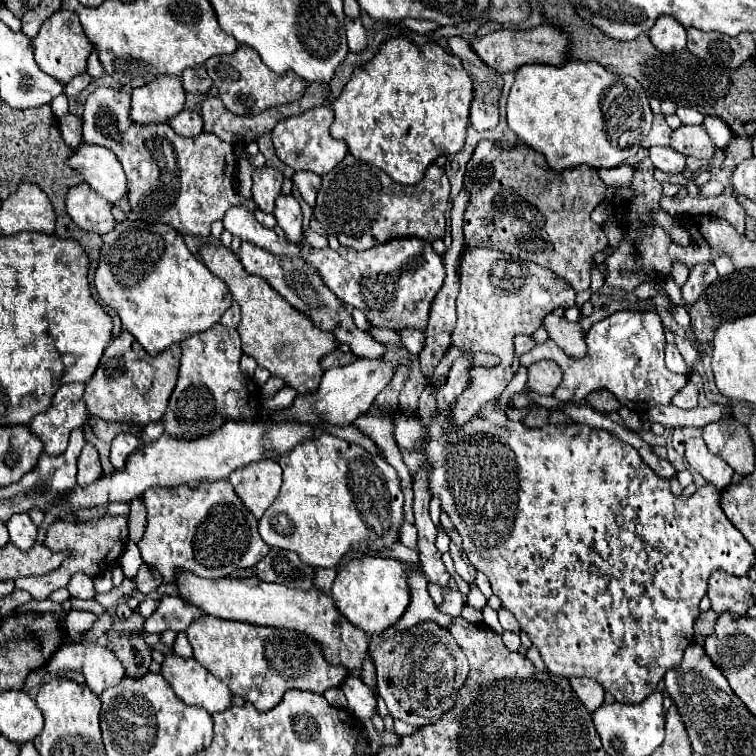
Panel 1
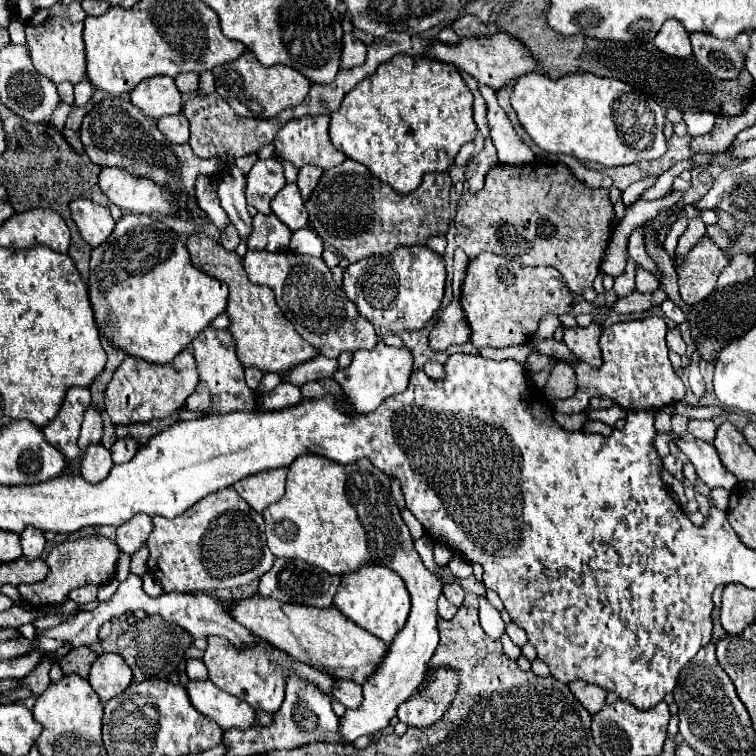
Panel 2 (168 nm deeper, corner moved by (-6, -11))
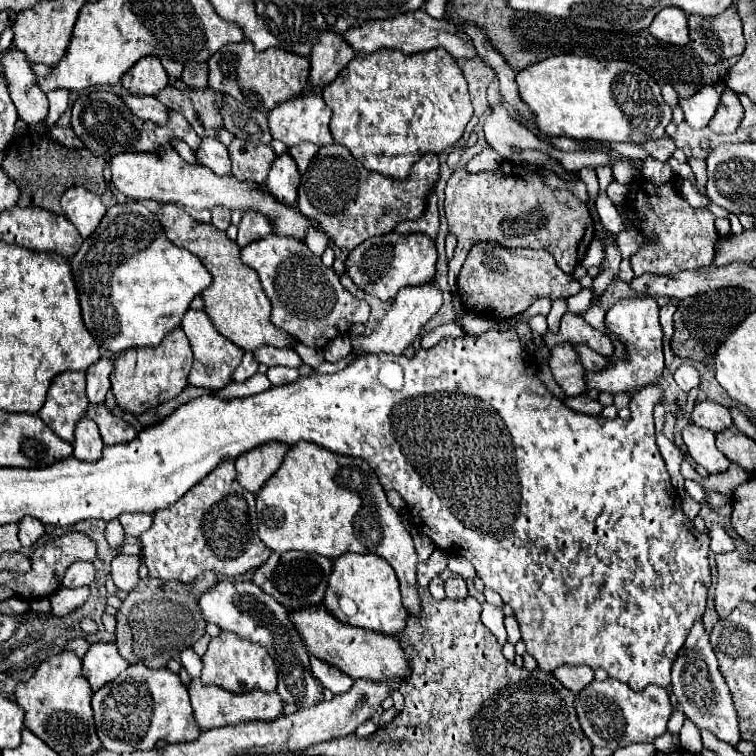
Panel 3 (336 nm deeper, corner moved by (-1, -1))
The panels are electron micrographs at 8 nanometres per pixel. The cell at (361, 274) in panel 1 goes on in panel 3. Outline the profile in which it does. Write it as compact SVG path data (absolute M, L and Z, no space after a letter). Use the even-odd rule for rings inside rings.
M389 232L361 242L349 254L345 262L345 270L349 278L357 284L357 288L365 290L371 296L377 296L379 300L391 302L399 288L419 286L429 282L435 276L435 262L437 262L437 250L435 250L435 242L429 236L421 232L415 234Z

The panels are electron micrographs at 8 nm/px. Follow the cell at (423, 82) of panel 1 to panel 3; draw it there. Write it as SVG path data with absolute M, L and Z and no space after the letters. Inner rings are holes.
M433 48L405 56L399 50L377 50L371 54L359 52L343 68L343 72L323 88L323 100L333 110L331 134L337 144L349 148L349 152L367 168L389 178L405 180L411 166L427 152L439 154L453 146L471 120L473 106L469 100L467 82L461 68L443 48Z

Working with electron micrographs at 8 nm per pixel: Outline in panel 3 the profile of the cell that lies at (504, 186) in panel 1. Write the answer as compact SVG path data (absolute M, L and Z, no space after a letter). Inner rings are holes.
M505 160L495 172L477 172L471 174L463 168L457 168L445 186L445 212L449 222L449 232L457 236L457 248L453 258L467 258L467 252L477 242L497 242L507 248L543 248L557 260L557 266L571 274L575 266L583 260L589 242L595 236L593 218L585 204L581 204L569 190L551 190L545 186L539 174L525 170L519 164Z

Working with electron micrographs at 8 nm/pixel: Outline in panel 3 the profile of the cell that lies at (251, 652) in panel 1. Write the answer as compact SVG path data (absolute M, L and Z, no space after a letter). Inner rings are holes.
M221 632L221 636L213 638L207 652L201 658L203 670L201 670L201 682L205 686L219 686L233 694L245 694L255 688L273 692L277 688L277 668L265 646L253 644L249 640L237 638L237 634Z

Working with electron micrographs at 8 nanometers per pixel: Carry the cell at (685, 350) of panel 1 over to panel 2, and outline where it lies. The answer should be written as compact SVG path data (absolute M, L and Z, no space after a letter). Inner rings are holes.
M678 328L668 330L666 340L668 340L668 348L670 348L672 352L676 352L676 354L680 354L680 356L686 356L686 344L684 344L684 340L682 340Z

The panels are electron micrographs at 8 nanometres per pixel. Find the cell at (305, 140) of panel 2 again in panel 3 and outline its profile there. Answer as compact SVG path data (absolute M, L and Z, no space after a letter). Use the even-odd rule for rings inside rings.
M307 92L301 94L297 98L279 102L275 106L273 112L269 112L269 130L271 136L281 140L287 148L295 146L297 142L313 142L317 146L325 146L325 144L333 144L333 136L329 132L329 122L331 122L331 110L329 106L323 102L321 92Z

